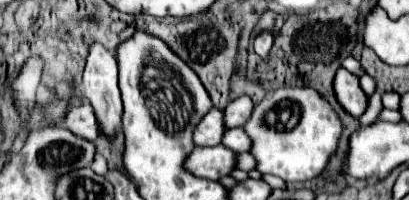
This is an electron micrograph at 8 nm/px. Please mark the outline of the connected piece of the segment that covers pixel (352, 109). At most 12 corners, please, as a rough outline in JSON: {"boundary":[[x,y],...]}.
{"boundary":[[346,69],[336,75],[336,97],[354,117],[368,107],[360,79]]}

